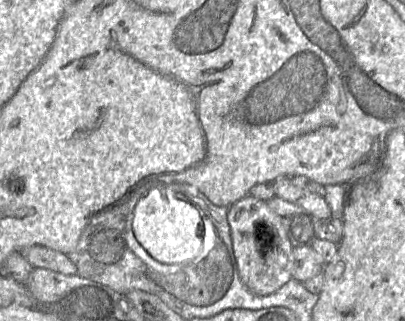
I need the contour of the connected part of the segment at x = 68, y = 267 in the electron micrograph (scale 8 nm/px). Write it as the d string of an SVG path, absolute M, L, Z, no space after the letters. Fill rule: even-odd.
M33 245L27 246L20 254L33 268L44 268L64 275L77 275L77 268L67 254L50 248Z

